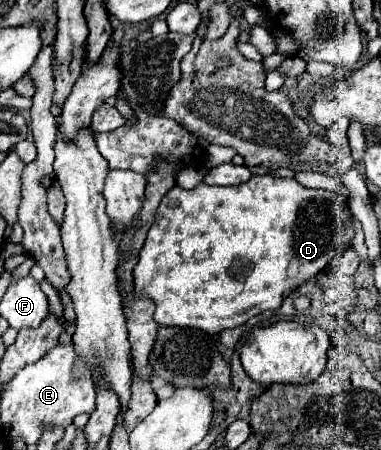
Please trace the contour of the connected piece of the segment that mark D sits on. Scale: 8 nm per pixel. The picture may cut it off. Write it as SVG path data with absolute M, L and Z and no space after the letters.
M252 176L248 182L238 184L238 186L208 186L208 184L198 184L192 190L184 190L180 186L174 186L164 198L162 206L156 210L156 222L148 230L146 244L140 252L140 260L134 266L134 292L142 294L144 298L150 298L156 304L154 320L158 326L178 326L178 328L198 328L206 334L220 334L226 328L236 328L248 322L252 316L264 312L264 310L278 310L282 300L294 292L298 286L302 286L308 278L316 276L322 272L336 256L338 250L342 250L348 240L354 236L352 232L352 216L346 206L346 200L334 192L328 190L312 190L304 188L296 180L288 178L274 178L274 176Z

